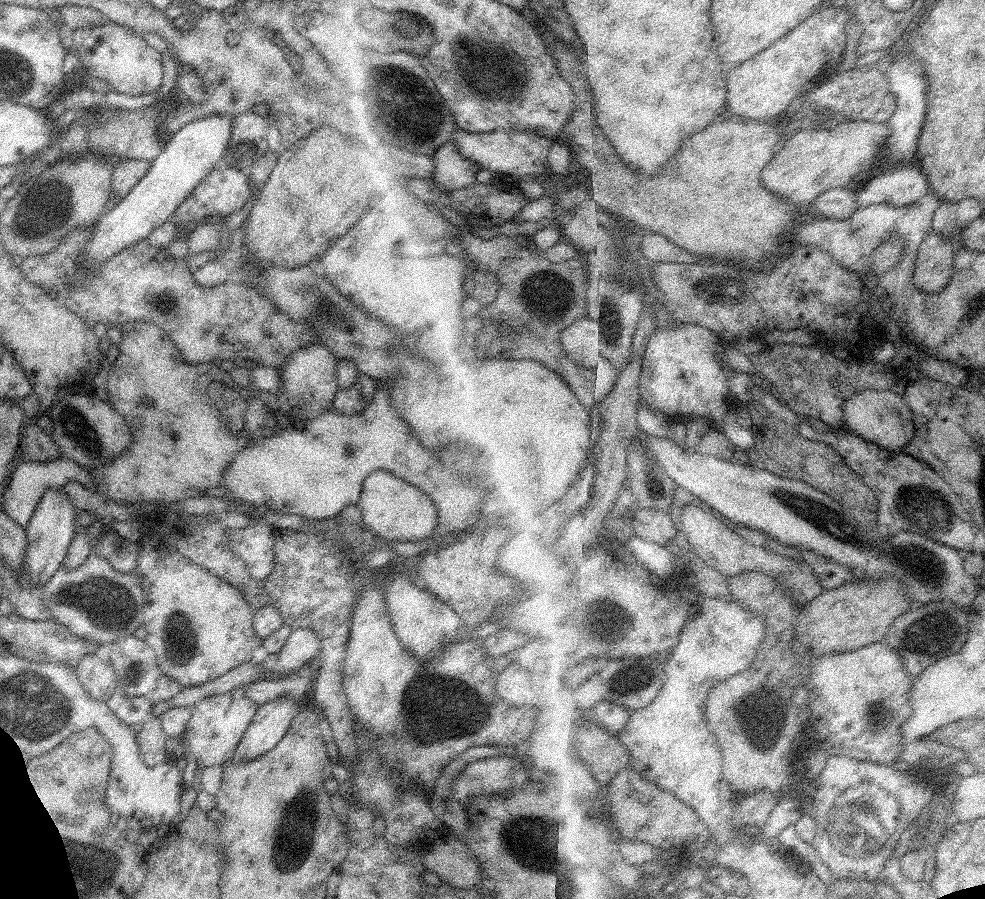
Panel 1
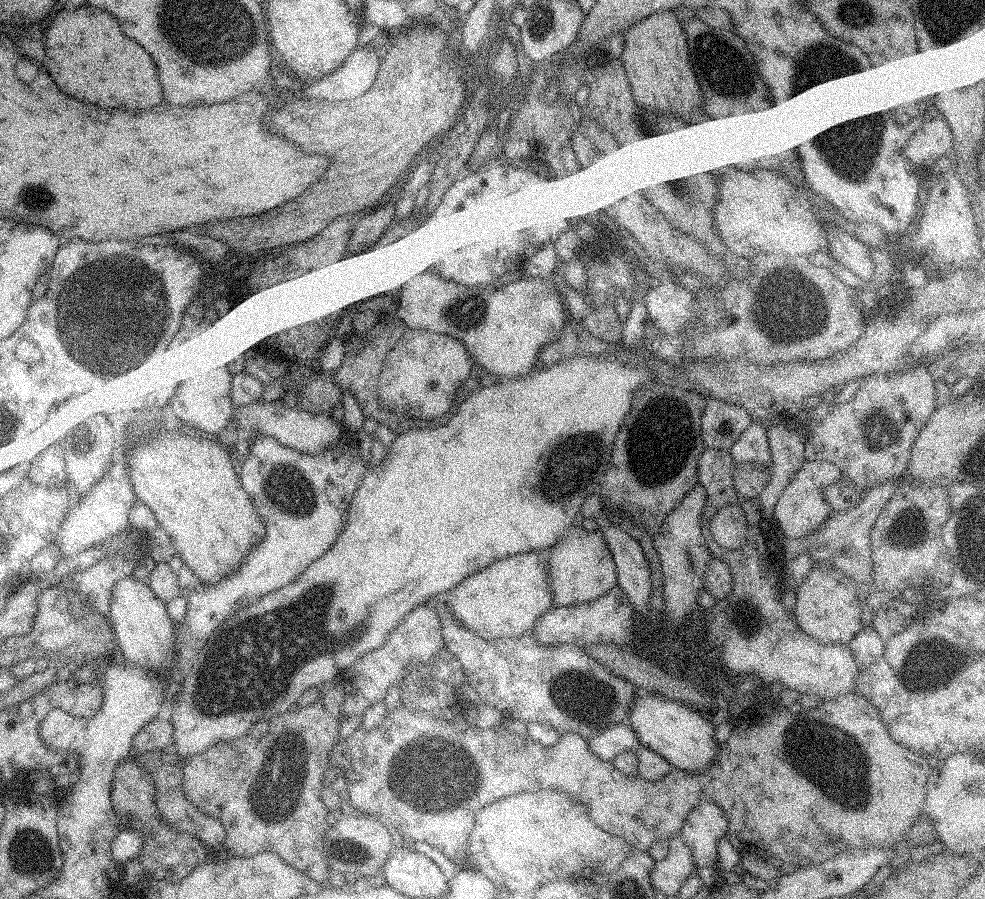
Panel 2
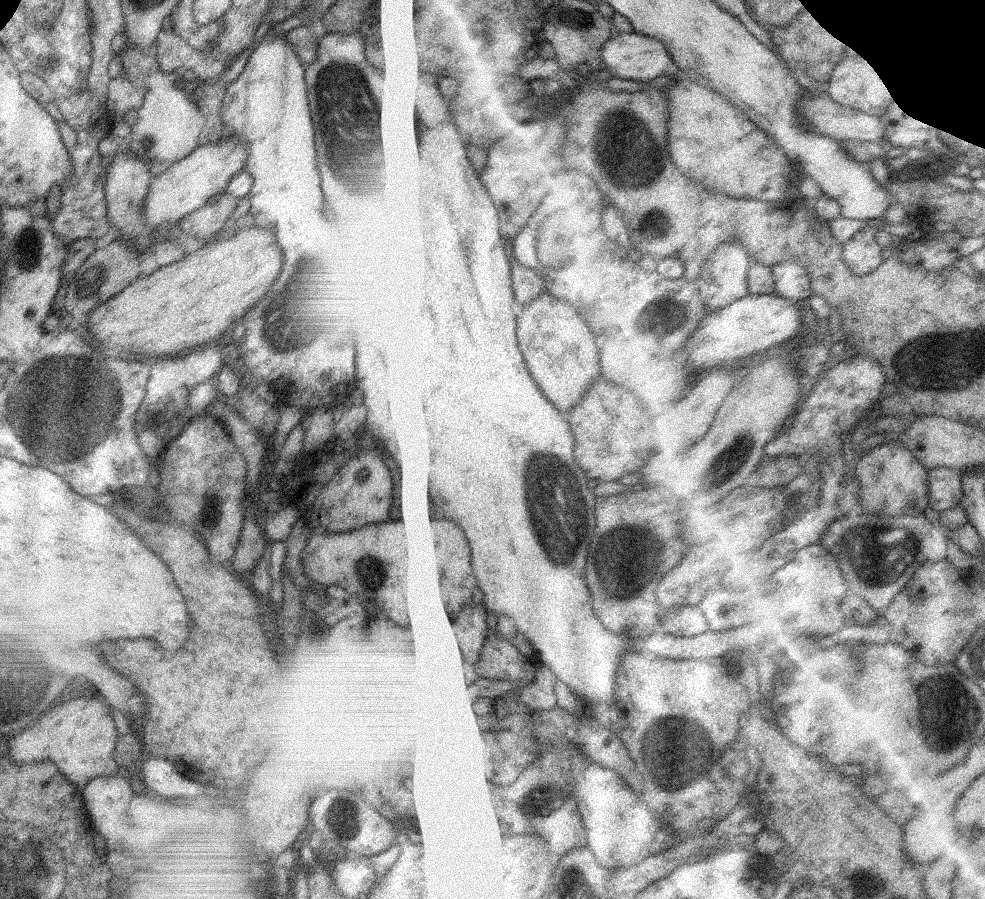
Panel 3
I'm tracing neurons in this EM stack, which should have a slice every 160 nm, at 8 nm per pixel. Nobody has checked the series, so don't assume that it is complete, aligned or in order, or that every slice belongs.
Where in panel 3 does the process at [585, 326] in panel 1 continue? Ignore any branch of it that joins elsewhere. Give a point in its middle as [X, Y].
[361, 492]

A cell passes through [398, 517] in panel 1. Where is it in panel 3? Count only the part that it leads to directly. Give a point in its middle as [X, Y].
[558, 351]

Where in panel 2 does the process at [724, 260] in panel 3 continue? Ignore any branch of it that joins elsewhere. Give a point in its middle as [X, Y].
[622, 738]

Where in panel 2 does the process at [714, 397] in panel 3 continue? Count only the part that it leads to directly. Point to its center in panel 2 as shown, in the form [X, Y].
[631, 576]

